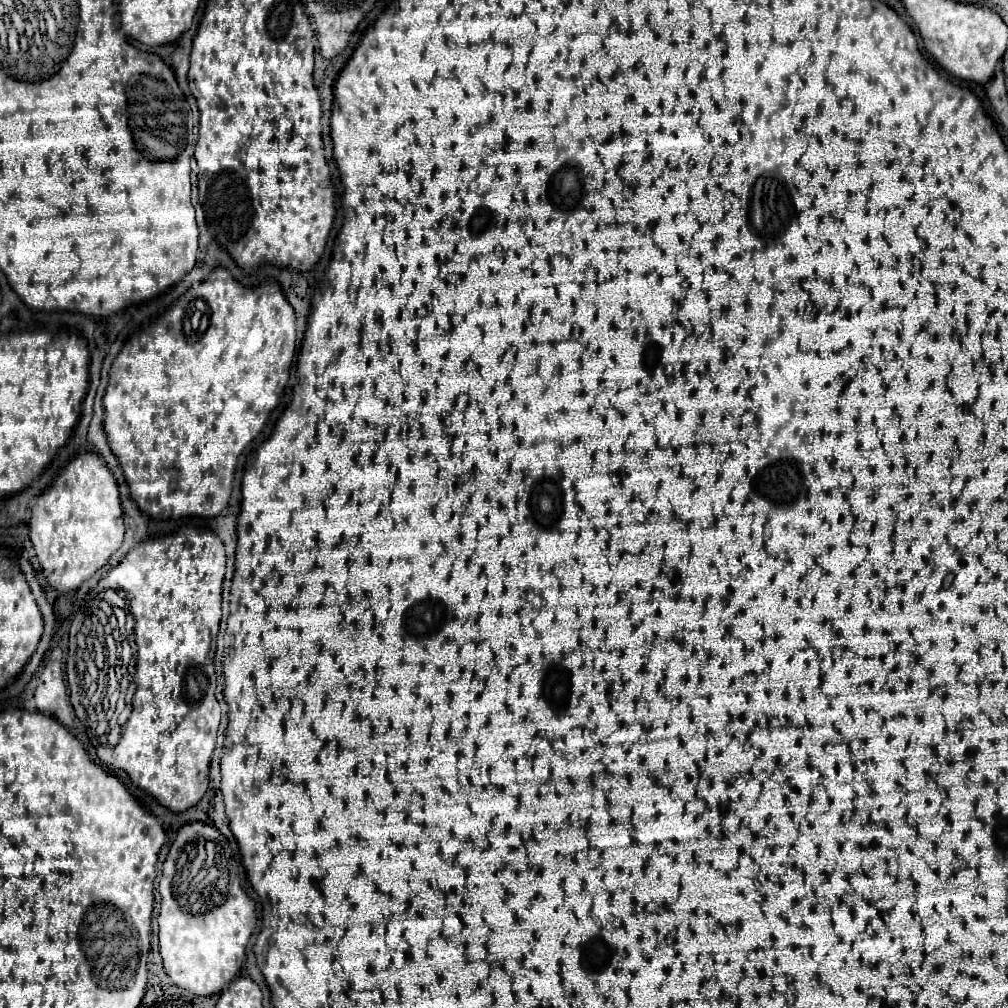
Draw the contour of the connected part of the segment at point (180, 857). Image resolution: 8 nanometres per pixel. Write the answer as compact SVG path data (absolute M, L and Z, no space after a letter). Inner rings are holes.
M201 822L183 826L163 864L159 892L159 950L167 976L195 996L219 994L239 974L245 946L257 924L255 902L241 888L237 862L225 836Z

